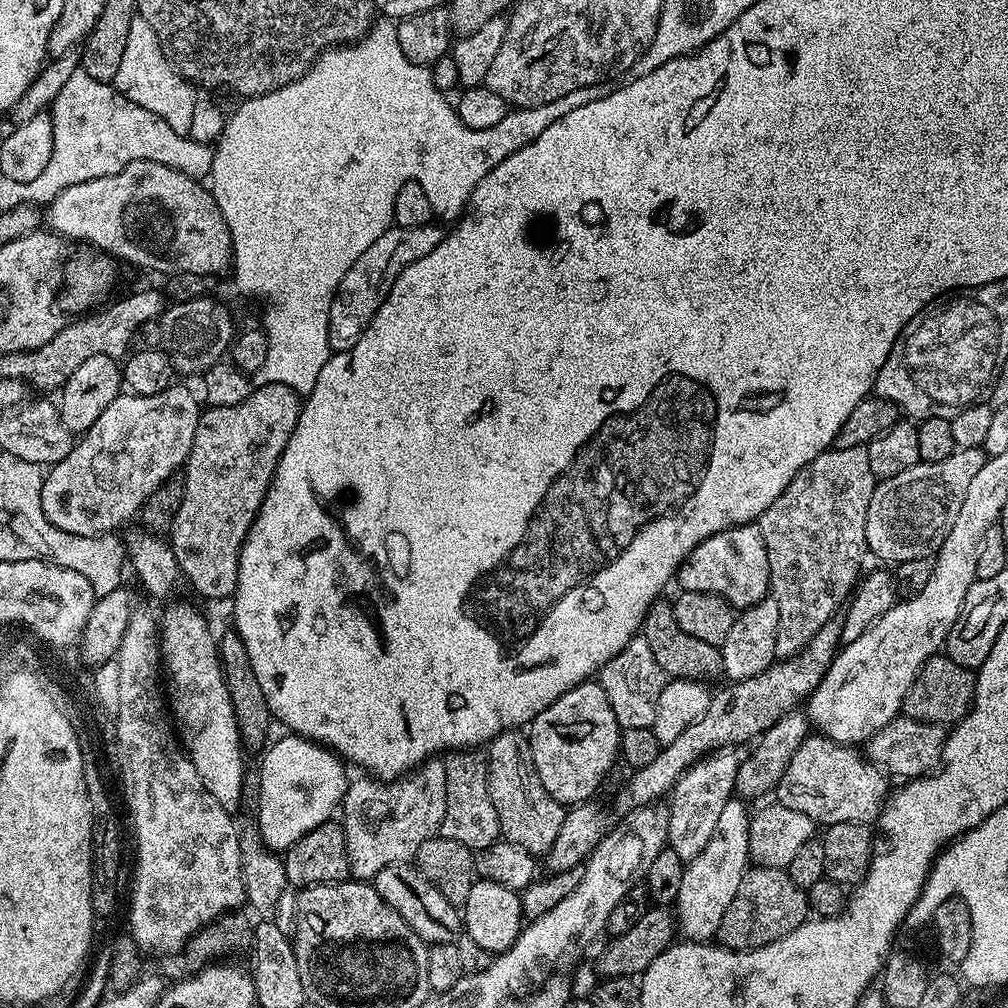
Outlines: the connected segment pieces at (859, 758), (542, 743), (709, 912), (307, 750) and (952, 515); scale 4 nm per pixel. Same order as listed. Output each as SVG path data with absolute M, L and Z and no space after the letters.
M809 734L802 746L794 750L794 758L790 758L782 778L776 783L774 796L782 806L806 814L820 826L838 822L871 825L890 795L887 779L884 769L873 764L863 751L819 734Z
M589 678L583 684L574 686L562 694L546 710L542 710L530 721L530 729L527 733L530 742L530 750L534 754L534 770L538 770L538 778L542 778L542 786L559 804L575 806L593 798L592 795L600 788L600 783L608 776L612 763L617 763L620 751L620 733L622 731L619 722L614 718L614 710L610 710L610 698L606 698L606 690L595 679Z
M739 798L728 800L726 806L722 806L722 814L714 825L714 834L710 834L710 842L706 842L706 848L684 865L674 915L679 935L689 941L708 942L715 937L718 926L722 926L722 914L726 914L734 894L738 894L738 886L742 886L742 878L750 864L748 808L749 805Z
M295 734L284 736L263 751L258 776L256 829L263 843L275 852L287 851L298 838L327 823L348 785L345 763L335 752Z
M957 448L946 458L921 462L889 480L880 480L874 498L870 498L870 510L866 510L867 551L880 560L889 560L892 566L910 562L910 558L935 557L962 511L962 498L966 498L970 481L982 470L985 459L983 448Z

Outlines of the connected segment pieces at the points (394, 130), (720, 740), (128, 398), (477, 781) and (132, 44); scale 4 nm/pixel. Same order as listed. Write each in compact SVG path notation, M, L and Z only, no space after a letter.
M380 18L373 23L367 34L347 46L329 48L317 55L316 63L309 68L308 73L270 94L247 97L236 108L233 116L229 115L224 121L224 129L221 130L219 139L215 141L213 154L213 166L210 175L210 191L219 206L219 219L228 230L228 239L232 245L231 263L236 270L236 284L248 296L261 300L265 304L264 321L262 327L266 338L270 342L270 350L266 353L266 362L262 362L262 370L254 373L254 380L257 385L281 384L290 386L290 390L307 394L314 390L318 382L318 374L322 374L322 366L326 366L330 355L328 347L328 315L330 314L330 302L334 302L336 287L342 282L346 270L358 262L358 254L370 250L374 242L388 228L393 227L392 211L394 210L394 198L398 190L407 180L416 180L426 190L426 198L430 198L430 206L433 213L441 221L455 221L463 213L468 205L468 199L472 192L510 154L522 150L546 126L554 126L558 118L570 114L570 110L578 110L578 106L586 106L586 102L597 100L602 95L599 87L583 88L582 90L570 90L570 94L562 94L562 98L554 98L554 102L546 102L542 106L533 108L518 108L505 111L502 122L498 126L490 126L482 130L474 130L460 121L456 115L456 109L446 101L445 93L440 92L434 86L431 71L423 64L410 62L402 54L402 46L398 46L398 34L396 33L397 21L392 18Z
M836 618L830 619L826 622L826 626L822 626L822 630L818 630L818 634L814 634L814 638L810 638L810 642L806 642L806 646L798 654L781 659L779 662L773 662L760 676L735 681L731 685L732 697L728 700L728 709L718 709L719 707L717 707L715 710L709 710L697 724L682 730L682 734L678 734L678 738L674 738L674 742L663 745L658 758L654 758L654 762L650 762L650 766L642 766L631 773L632 778L628 782L629 805L632 808L641 808L667 797L678 782L680 775L692 764L695 764L701 756L718 748L741 746L740 744L746 743L747 740L749 742L755 741L763 736L767 728L774 726L774 722L781 720L786 713L797 711L822 682L826 670L830 670L832 659L836 657L837 651L841 647L841 634L841 621Z
M176 382L153 396L122 394L115 407L124 408L124 464L108 449L107 438L100 436L101 429L94 427L75 441L72 452L62 462L47 469L42 510L58 530L102 536L123 529L127 520L139 513L146 498L173 479L187 461L202 411L190 389Z
M452 750L443 757L446 766L446 814L442 814L439 835L450 838L450 842L462 842L462 846L471 848L473 853L482 851L486 846L501 839L498 810L490 798L488 785L488 761L480 750Z
M139 14L134 22L130 22L130 35L126 38L126 50L118 65L114 87L130 101L162 118L175 133L189 135L194 104L198 99L197 89L170 63L158 42L158 34L154 34L154 26L150 26L150 22L146 22L146 18Z

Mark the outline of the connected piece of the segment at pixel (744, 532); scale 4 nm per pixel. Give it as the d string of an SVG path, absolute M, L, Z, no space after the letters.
M759 523L739 524L706 538L676 571L675 583L685 592L717 592L733 609L743 610L754 606L769 595L770 558L766 554L766 542L762 542Z

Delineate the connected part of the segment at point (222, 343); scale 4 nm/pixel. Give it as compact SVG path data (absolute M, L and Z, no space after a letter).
M211 295L192 296L184 300L181 304L169 303L165 307L162 315L159 317L160 329L164 335L162 341L163 351L168 353L173 369L177 373L185 372L186 375L192 376L202 374L210 366L221 363L225 359L228 346L232 343L234 327L232 328L232 316L216 300L211 300Z

